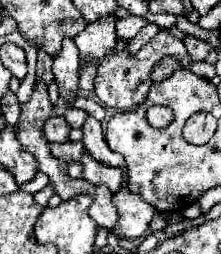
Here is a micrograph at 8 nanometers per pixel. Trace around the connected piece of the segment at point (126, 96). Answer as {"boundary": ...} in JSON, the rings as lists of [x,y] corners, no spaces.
{"boundary":[[[161,30],[153,38],[151,43],[147,43],[143,49],[139,49],[139,53],[131,55],[129,49],[127,49],[129,41],[125,41],[125,49],[123,51],[117,51],[117,49],[111,49],[103,61],[99,61],[97,65],[97,77],[95,77],[95,95],[101,99],[103,105],[107,107],[117,107],[117,109],[131,109],[139,103],[145,101],[147,97],[147,91],[149,87],[153,85],[151,81],[151,71],[155,65],[161,63],[163,57],[173,57],[179,67],[189,67],[193,61],[191,57],[187,55],[187,49],[183,45],[181,39],[177,39],[171,31]]]}

